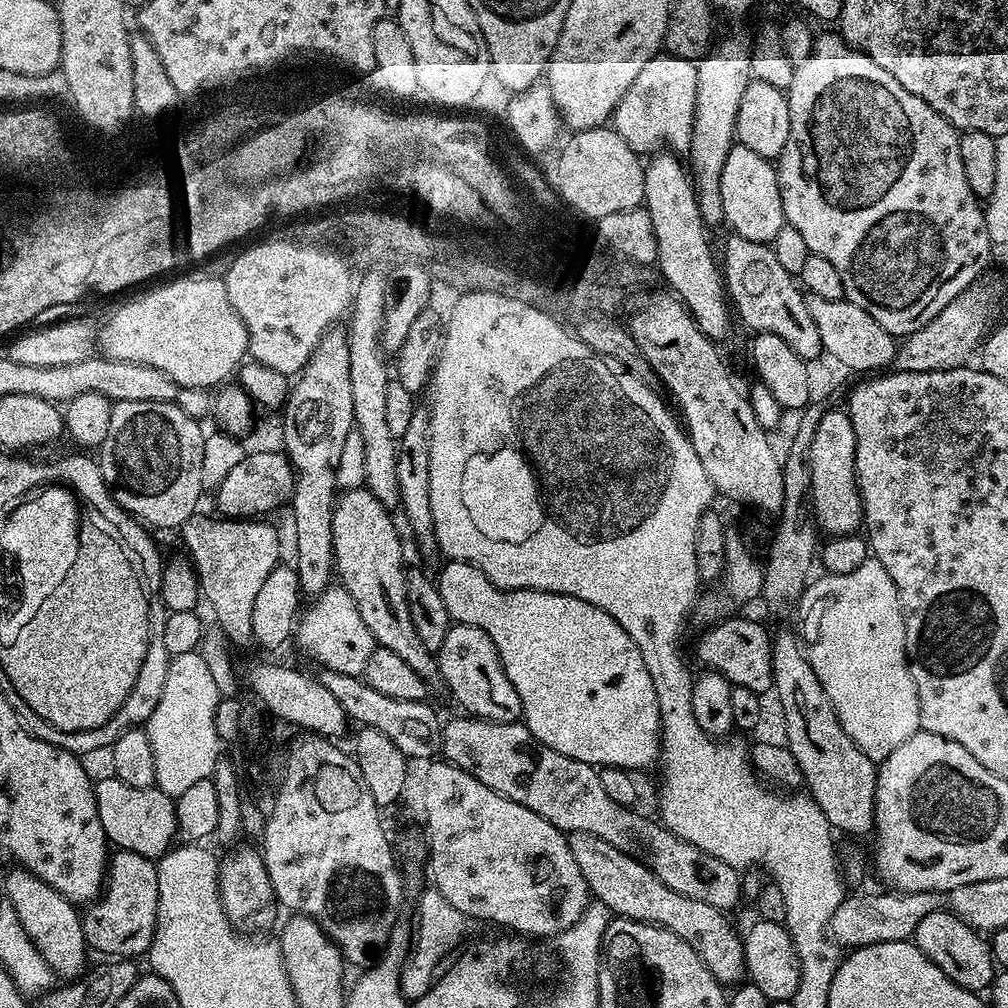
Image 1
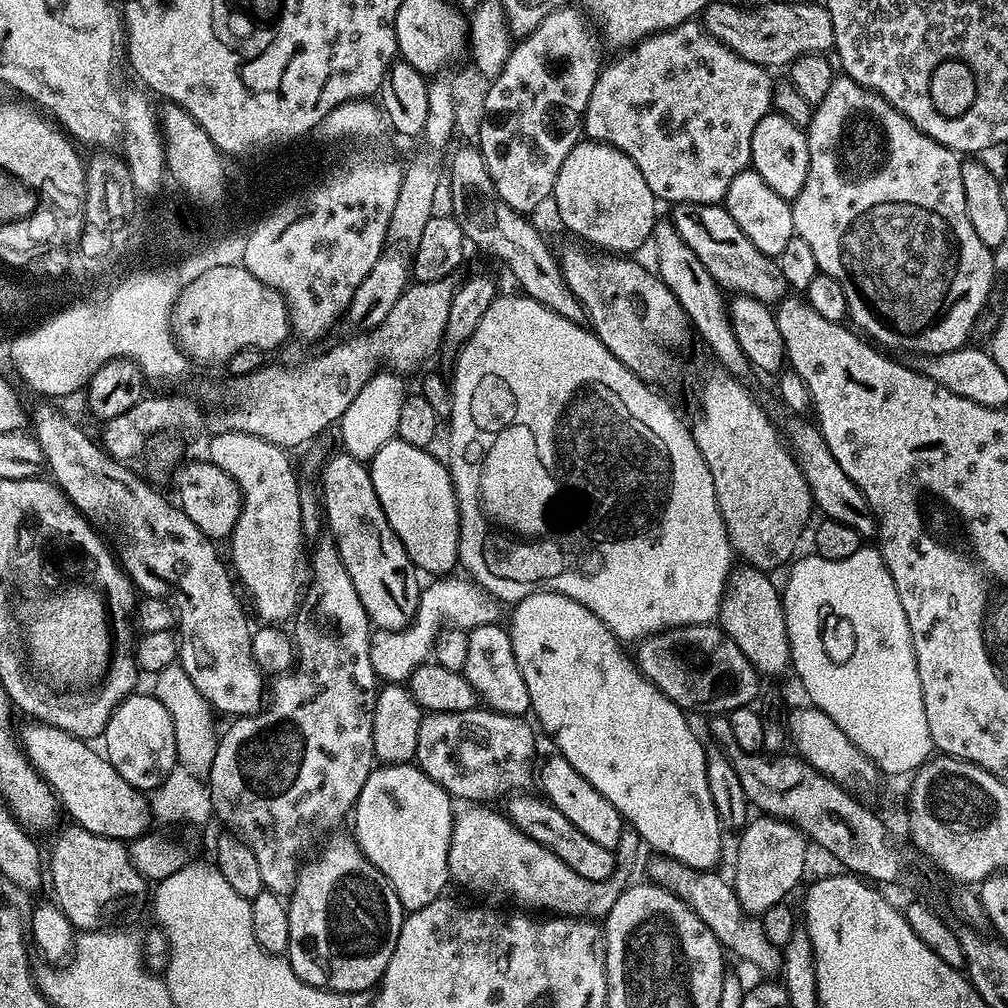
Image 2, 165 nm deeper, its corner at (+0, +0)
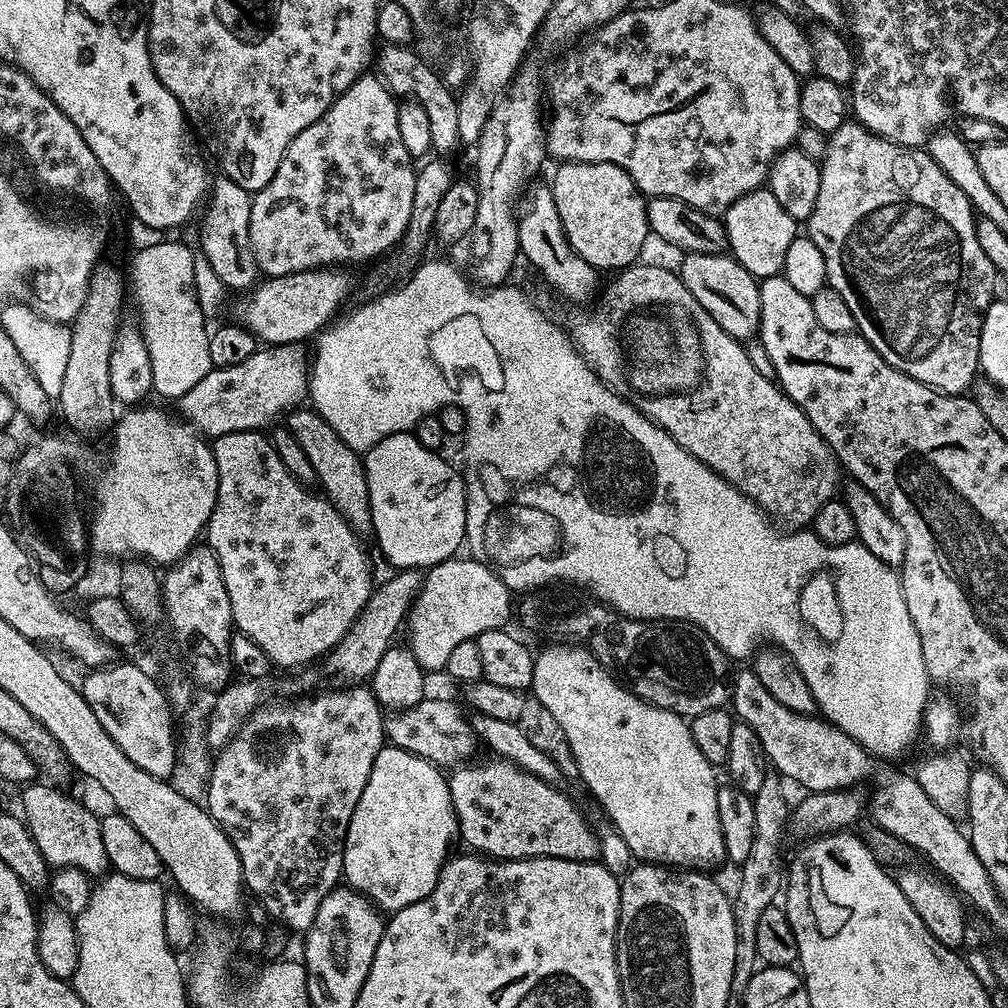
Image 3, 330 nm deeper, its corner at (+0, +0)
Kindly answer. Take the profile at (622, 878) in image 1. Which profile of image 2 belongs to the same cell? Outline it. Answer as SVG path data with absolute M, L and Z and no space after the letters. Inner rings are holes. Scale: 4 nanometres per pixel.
M516 794L507 801L507 817L512 821L522 834L528 835L534 842L550 849L554 855L562 860L566 866L570 866L582 878L590 880L608 880L616 868L616 857L613 849L606 846L598 846L591 838L586 838L578 826L573 826L560 811L548 803L547 800L536 796L524 796L528 794Z

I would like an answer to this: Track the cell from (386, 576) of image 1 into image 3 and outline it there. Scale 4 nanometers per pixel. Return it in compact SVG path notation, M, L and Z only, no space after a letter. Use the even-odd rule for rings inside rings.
M297 406L291 409L286 416L286 427L290 434L294 434L294 438L298 438L298 446L302 446L306 458L310 458L310 466L314 466L314 474L318 484L321 484L319 487L323 495L328 497L328 501L347 518L353 528L371 529L370 494L361 453L346 446L346 442L338 438L334 426L330 426L330 422L326 422L326 418L319 416L311 407Z

